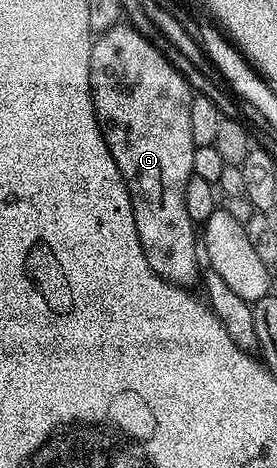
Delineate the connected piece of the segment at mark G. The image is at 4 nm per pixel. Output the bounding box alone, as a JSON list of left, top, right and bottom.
[89,24,199,287]

